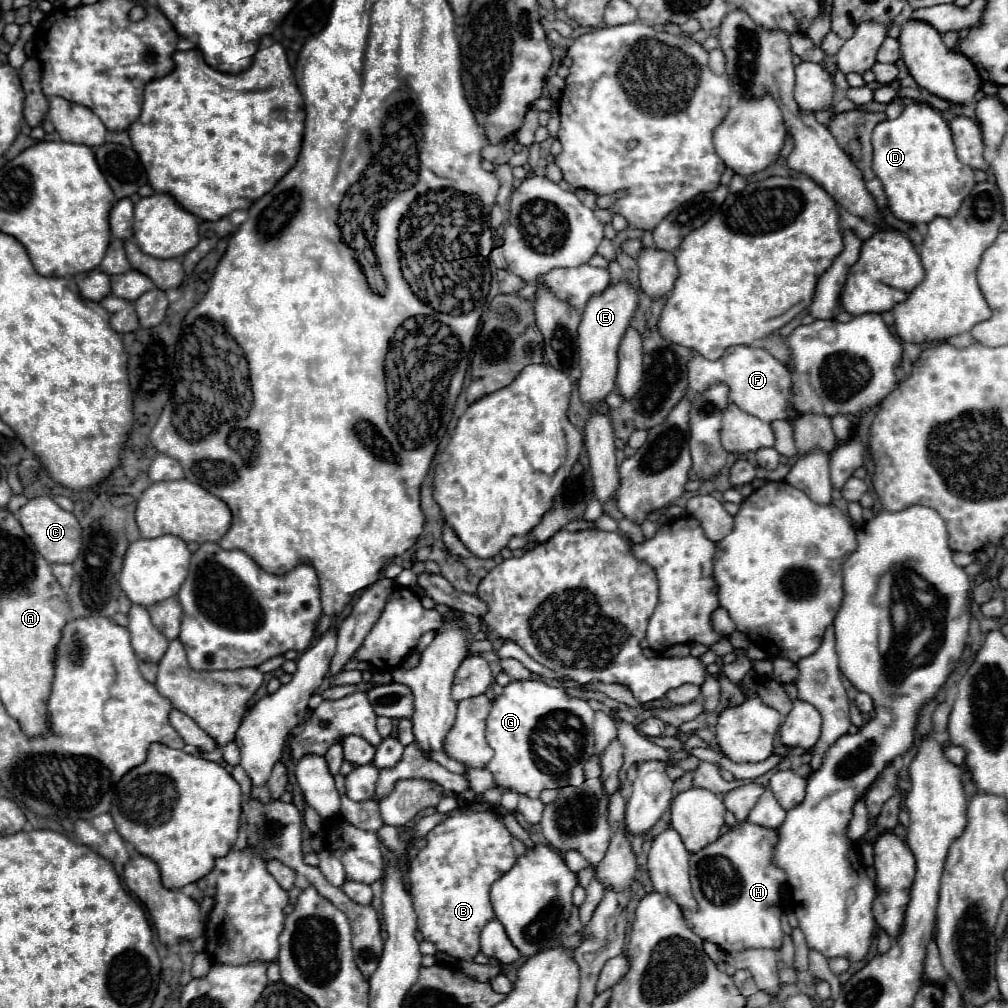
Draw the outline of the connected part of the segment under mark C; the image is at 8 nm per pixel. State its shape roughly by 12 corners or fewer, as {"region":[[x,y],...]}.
{"region":[[49,496],[19,510],[19,522],[49,564],[73,564],[81,526]]}

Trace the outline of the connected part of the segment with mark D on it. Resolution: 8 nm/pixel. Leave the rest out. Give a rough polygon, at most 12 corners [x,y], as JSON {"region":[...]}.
{"region":[[905,106],[872,133],[903,222],[955,216],[975,186],[947,122]]}

